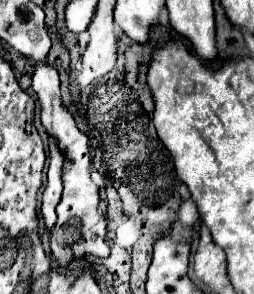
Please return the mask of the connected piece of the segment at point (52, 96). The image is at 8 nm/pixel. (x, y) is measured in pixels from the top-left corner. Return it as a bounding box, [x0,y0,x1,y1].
[32,62,110,268]

